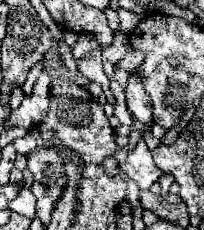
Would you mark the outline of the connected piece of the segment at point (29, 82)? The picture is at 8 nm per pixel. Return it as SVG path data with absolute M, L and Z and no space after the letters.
M44 59L38 61L32 67L31 71L29 72L29 75L27 76L27 80L24 83L24 86L22 85L22 89L25 95L29 95L32 92L34 83L37 80L37 77L39 77L43 68L44 68Z

